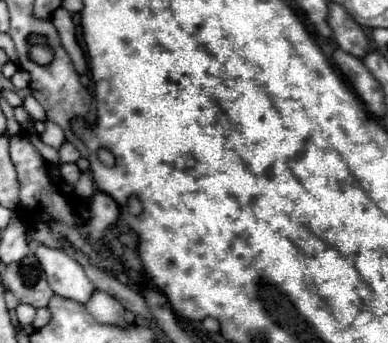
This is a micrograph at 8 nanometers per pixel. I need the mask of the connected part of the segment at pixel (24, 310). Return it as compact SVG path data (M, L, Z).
M19 305L17 307L17 321L19 323L33 323L33 319L35 319L35 307L31 307L31 305Z

